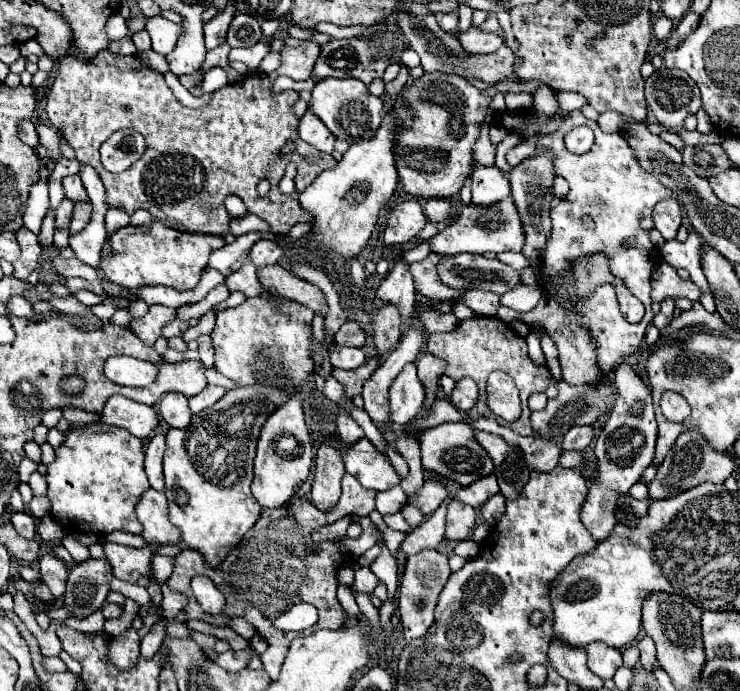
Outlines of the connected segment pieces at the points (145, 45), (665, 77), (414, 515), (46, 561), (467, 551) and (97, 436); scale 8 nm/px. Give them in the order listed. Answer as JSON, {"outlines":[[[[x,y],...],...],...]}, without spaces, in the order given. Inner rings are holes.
{"outlines":[[[[141,30],[141,32],[137,32],[137,34],[133,34],[131,36],[131,40],[135,42],[135,48],[137,48],[137,52],[147,52],[147,50],[151,49],[151,38],[146,30]]],[[[659,68],[651,74],[651,78],[645,82],[645,96],[647,96],[647,104],[653,110],[653,114],[657,116],[659,124],[663,124],[665,128],[669,128],[671,132],[675,132],[684,146],[703,146],[703,144],[718,144],[724,142],[722,137],[716,129],[712,133],[702,134],[701,132],[689,132],[685,130],[683,122],[689,114],[697,114],[697,110],[701,108],[701,94],[697,84],[681,70],[669,70],[669,68]]],[[[407,502],[405,506],[403,506],[403,510],[401,510],[401,514],[405,516],[405,520],[411,524],[411,528],[415,528],[415,526],[419,526],[423,520],[425,520],[425,516],[423,516],[423,512],[417,508],[417,506],[413,506],[411,502]]],[[[45,554],[39,558],[39,572],[41,572],[41,580],[49,586],[53,596],[61,598],[67,582],[67,568],[63,560],[59,560],[55,554]]],[[[467,538],[467,540],[463,540],[463,542],[457,542],[457,546],[455,546],[453,552],[455,552],[457,556],[465,558],[465,560],[471,560],[471,558],[477,558],[477,556],[479,556],[479,544],[477,544],[475,540]]],[[[97,422],[69,430],[65,442],[55,450],[55,456],[55,462],[47,466],[47,496],[51,500],[51,514],[67,532],[93,532],[105,536],[115,530],[131,534],[139,534],[143,530],[141,522],[133,512],[143,490],[149,488],[147,474],[143,470],[143,444],[139,438],[135,438],[123,428],[105,426]]]]}

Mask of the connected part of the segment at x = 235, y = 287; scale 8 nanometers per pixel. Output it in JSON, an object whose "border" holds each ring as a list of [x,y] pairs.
{"border":[[[247,260],[237,272],[227,276],[225,284],[227,284],[227,288],[231,292],[243,292],[247,298],[255,298],[255,296],[263,296],[263,298],[267,299],[275,298],[257,280],[257,276],[255,276],[255,264],[251,264],[251,260]]]}

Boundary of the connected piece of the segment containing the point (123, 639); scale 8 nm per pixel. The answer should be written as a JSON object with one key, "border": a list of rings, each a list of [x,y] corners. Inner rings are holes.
{"border":[[[129,630],[111,640],[107,650],[107,660],[119,670],[131,670],[139,660],[139,634],[137,630]]]}

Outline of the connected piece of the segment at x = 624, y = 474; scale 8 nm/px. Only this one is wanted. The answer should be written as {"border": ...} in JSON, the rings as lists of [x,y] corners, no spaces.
{"border":[[[627,362],[615,368],[613,388],[615,388],[615,406],[609,414],[607,424],[601,428],[595,444],[599,474],[589,486],[589,496],[581,510],[581,522],[599,542],[605,540],[617,524],[615,520],[617,496],[629,492],[629,488],[641,478],[645,468],[653,462],[655,438],[657,438],[657,422],[651,404],[651,392]]]}

